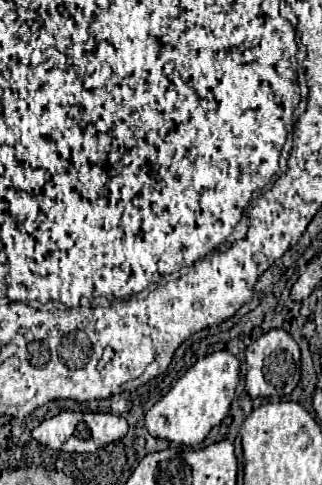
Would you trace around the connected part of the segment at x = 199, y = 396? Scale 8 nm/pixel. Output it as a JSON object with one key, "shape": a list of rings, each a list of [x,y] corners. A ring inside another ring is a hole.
{"shape":[[[228,350],[214,352],[198,360],[174,386],[172,390],[156,402],[146,414],[146,428],[154,438],[164,438],[174,444],[198,446],[210,434],[210,430],[220,424],[230,410],[234,390],[240,380],[240,362]]]}

